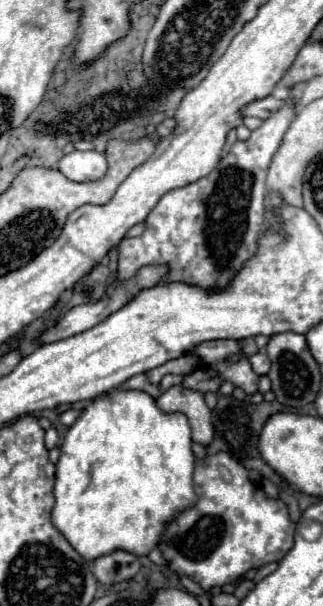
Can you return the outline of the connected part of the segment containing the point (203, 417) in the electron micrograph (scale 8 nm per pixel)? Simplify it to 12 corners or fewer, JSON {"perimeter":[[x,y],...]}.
{"perimeter":[[172,385],[158,407],[180,411],[192,427],[192,441],[208,445],[214,437],[210,409],[200,391]]}

